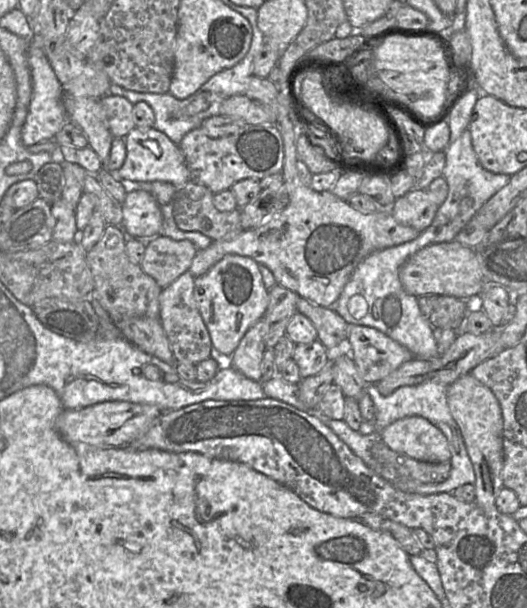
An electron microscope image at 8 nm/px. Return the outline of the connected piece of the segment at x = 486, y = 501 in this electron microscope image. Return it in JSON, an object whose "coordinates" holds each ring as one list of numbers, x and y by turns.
{"coordinates":[[467,373,448,386,447,403,474,469,475,502,482,508,493,507,498,494,504,488,501,478,503,419,499,402,489,387]]}

